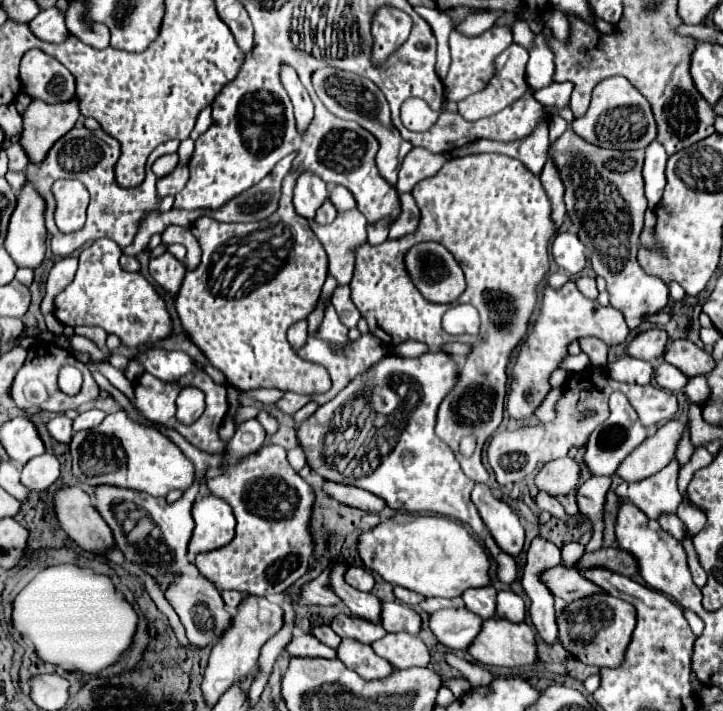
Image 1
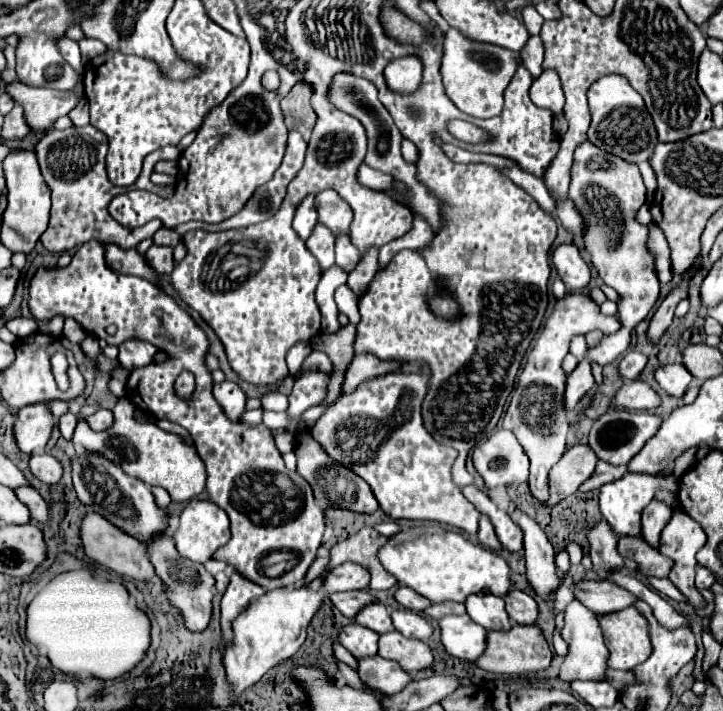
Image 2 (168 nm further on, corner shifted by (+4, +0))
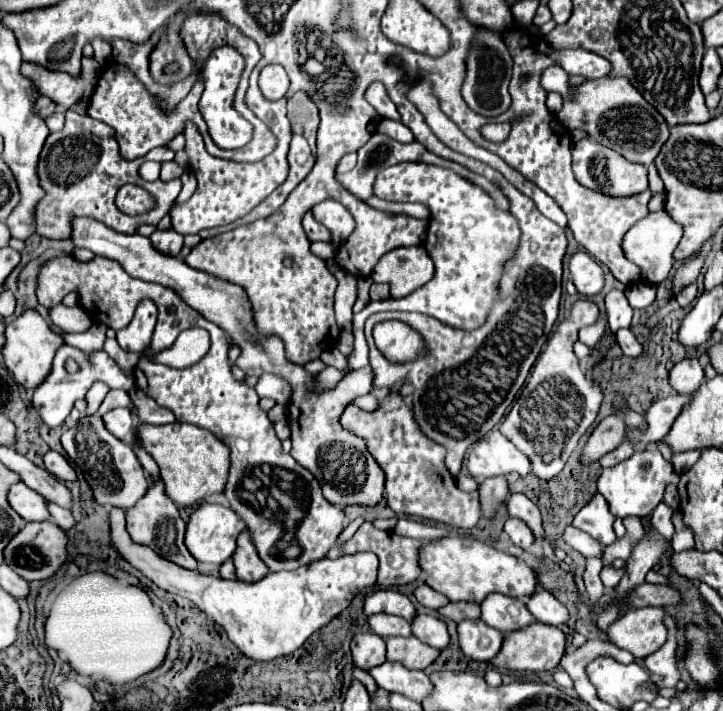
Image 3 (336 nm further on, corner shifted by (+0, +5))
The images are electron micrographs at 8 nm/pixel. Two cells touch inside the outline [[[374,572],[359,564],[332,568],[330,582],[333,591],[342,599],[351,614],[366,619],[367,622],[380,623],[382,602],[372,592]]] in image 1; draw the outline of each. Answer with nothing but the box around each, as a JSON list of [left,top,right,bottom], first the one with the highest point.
[[330,564,382,623],[344,564,374,592]]

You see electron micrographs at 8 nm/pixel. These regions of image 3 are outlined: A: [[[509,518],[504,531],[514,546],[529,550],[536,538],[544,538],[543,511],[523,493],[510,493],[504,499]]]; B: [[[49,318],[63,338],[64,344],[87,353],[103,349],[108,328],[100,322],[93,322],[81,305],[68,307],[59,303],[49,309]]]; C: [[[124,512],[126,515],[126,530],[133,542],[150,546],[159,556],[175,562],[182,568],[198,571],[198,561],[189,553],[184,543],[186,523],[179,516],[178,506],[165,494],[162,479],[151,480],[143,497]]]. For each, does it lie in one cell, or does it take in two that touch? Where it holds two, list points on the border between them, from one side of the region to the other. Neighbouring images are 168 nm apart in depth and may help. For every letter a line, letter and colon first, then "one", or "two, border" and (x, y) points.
A: two, border (509, 517), (518, 517), (536, 537)
B: two, border (93, 322), (84, 331), (59, 332)
C: one

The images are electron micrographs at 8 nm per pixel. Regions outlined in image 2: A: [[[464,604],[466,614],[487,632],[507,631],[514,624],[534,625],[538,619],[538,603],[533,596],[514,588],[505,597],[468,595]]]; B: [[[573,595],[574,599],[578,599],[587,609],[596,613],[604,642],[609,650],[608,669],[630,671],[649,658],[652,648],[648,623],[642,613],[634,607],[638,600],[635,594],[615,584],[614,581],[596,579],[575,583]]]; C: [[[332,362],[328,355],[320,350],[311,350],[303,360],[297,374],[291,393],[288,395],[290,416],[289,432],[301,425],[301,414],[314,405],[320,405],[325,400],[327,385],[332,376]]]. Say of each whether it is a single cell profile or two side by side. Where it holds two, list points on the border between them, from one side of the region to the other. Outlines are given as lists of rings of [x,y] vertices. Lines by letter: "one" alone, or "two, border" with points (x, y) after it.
A: two, border (502, 597), (506, 614), (514, 623)
B: two, border (633, 606), (626, 606), (620, 610), (596, 615)
C: two, border (330, 373), (304, 371), (296, 378)

